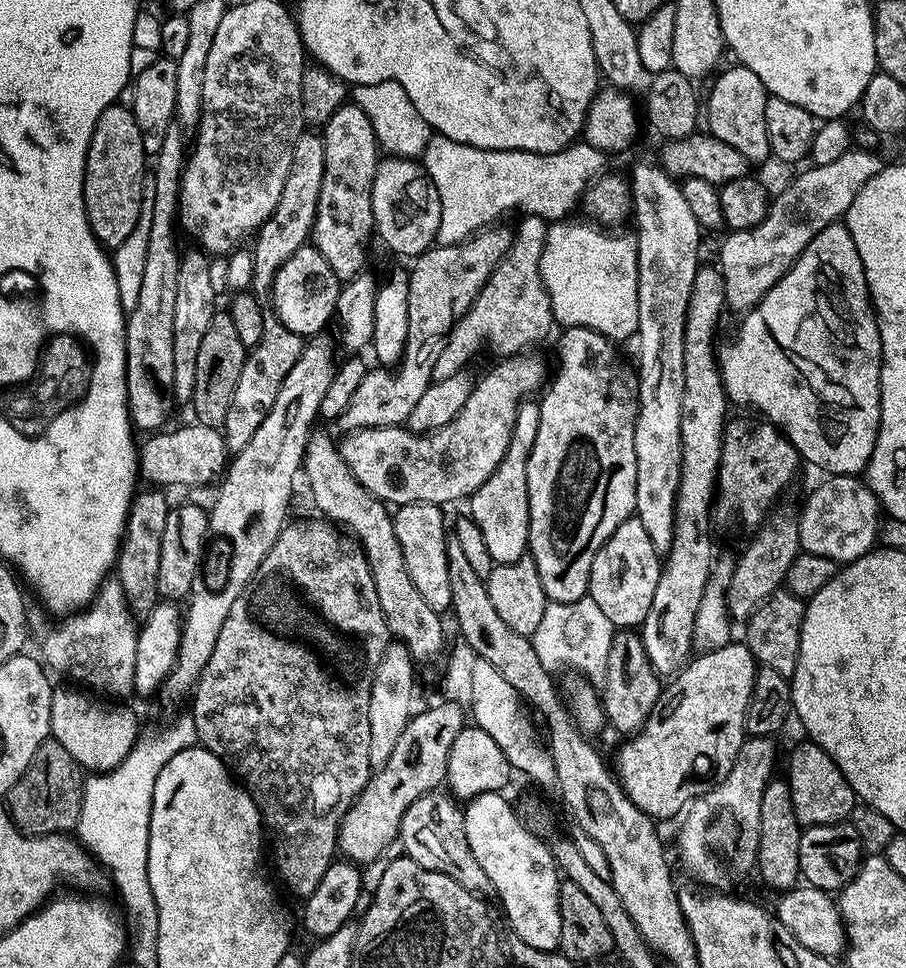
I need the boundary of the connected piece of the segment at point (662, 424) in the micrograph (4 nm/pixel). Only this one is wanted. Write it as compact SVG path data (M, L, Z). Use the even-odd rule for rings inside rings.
M659 163L636 164L630 175L632 189L632 211L636 220L637 232L634 232L636 253L638 254L638 326L636 327L635 343L640 343L640 364L638 375L640 377L640 409L636 415L634 426L634 458L636 459L636 510L635 516L640 519L650 542L657 554L667 554L674 542L674 522L676 521L676 495L682 474L682 406L684 405L684 331L686 330L686 314L690 308L690 298L694 291L694 282L701 271L700 265L700 235L702 229L698 218L694 218L690 206L686 203L683 187L673 177L669 176Z

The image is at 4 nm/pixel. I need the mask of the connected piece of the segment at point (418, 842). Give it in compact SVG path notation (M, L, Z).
M447 791L428 792L414 802L402 818L398 840L401 845L404 843L403 855L418 862L418 866L449 876L458 882L458 886L464 886L470 892L492 892L492 883L490 878L486 878L486 870L478 866L478 858L474 858L474 850L470 850L470 842L466 842L461 805Z

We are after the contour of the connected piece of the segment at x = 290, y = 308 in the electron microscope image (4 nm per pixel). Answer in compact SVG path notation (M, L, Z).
M315 246L299 248L286 263L280 267L272 283L270 297L271 311L294 334L301 338L321 335L328 323L333 323L336 316L342 280L336 277L333 261L322 258Z

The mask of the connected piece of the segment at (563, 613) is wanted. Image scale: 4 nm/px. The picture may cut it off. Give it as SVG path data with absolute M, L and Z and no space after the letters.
M585 598L570 604L553 604L550 602L542 614L542 622L538 622L538 630L534 630L530 639L538 654L538 659L542 662L542 666L546 666L548 672L553 674L572 672L568 674L575 674L589 682L600 682L603 681L606 674L613 635L614 625L610 622L610 618L606 618L606 614L602 614L598 602Z

